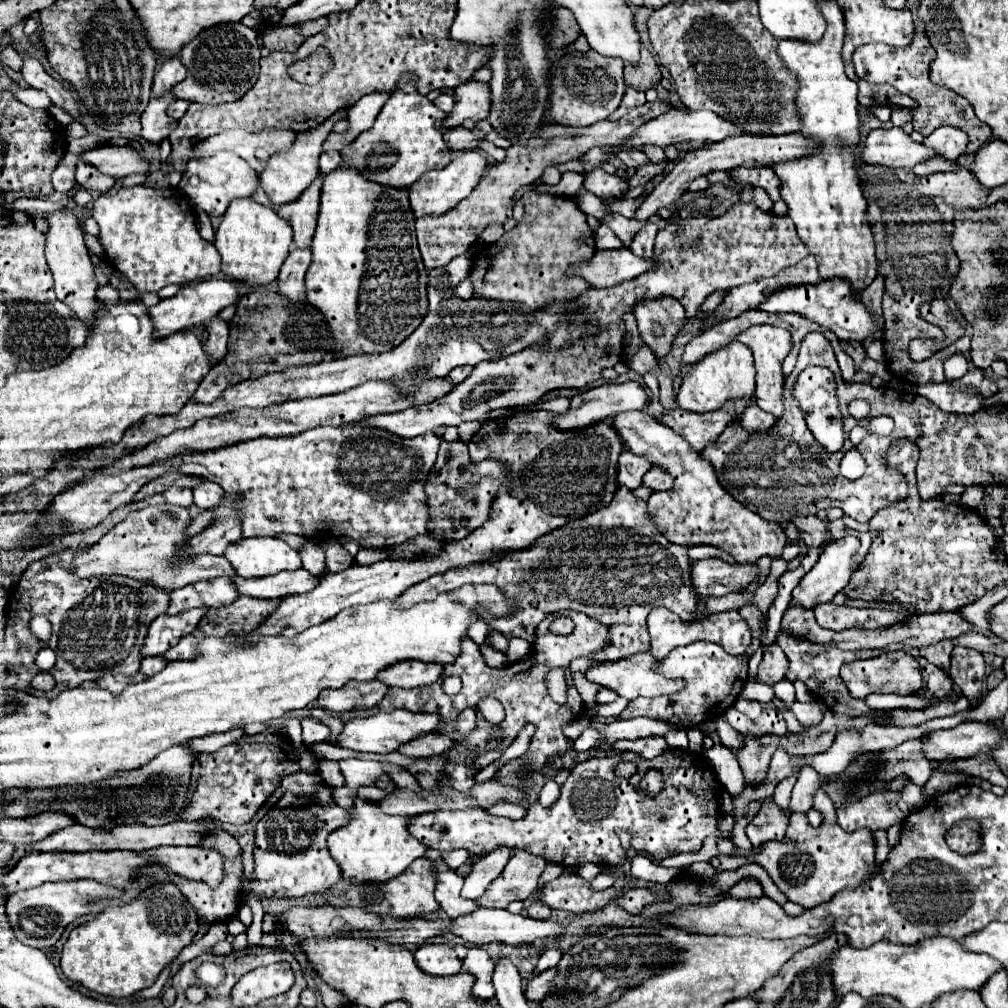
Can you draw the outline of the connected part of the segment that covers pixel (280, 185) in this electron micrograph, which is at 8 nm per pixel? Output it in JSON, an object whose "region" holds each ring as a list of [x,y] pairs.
{"region":[[[340,110],[340,112],[332,114],[324,124],[320,124],[320,126],[308,130],[308,132],[300,132],[294,146],[288,152],[280,152],[280,154],[270,158],[266,170],[260,174],[260,186],[276,206],[290,204],[290,202],[298,200],[306,192],[306,188],[320,176],[318,158],[320,158],[320,152],[322,152],[322,142],[332,132],[334,124],[340,122],[340,120],[346,120],[346,118],[348,118],[346,110]]]}

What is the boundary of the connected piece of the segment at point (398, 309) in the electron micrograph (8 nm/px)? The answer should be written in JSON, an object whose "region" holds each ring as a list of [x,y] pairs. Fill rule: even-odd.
{"region":[[[346,166],[326,174],[306,288],[308,302],[326,316],[342,358],[400,346],[428,312],[428,274],[416,244],[408,192],[368,184]]]}

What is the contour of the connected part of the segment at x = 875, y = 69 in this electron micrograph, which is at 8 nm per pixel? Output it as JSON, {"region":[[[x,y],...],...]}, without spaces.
{"region":[[[914,28],[914,40],[910,46],[894,48],[894,46],[886,46],[882,42],[864,44],[854,52],[852,62],[854,62],[854,70],[856,70],[858,78],[862,78],[866,82],[874,82],[874,84],[884,84],[884,82],[892,84],[902,94],[908,94],[912,100],[916,100],[916,106],[910,110],[916,132],[930,136],[940,126],[960,128],[962,132],[968,134],[968,140],[970,140],[964,154],[974,154],[974,152],[978,152],[978,148],[984,142],[988,142],[992,138],[992,130],[976,118],[976,114],[966,98],[962,98],[956,92],[950,92],[946,88],[938,88],[930,80],[930,62],[934,58],[936,58],[936,54],[934,54],[934,48],[930,46],[928,36],[924,32],[920,32],[918,28]]]}

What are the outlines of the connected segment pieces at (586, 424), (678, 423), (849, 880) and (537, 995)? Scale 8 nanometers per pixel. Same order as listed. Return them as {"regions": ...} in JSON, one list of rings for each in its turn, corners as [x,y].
{"regions":[[[[608,382],[608,384],[602,384],[598,388],[592,388],[592,390],[586,390],[586,392],[580,392],[578,396],[574,396],[570,400],[570,410],[564,414],[558,414],[552,422],[554,422],[554,428],[560,428],[560,430],[590,428],[592,424],[598,424],[606,418],[614,418],[622,412],[642,410],[646,406],[646,402],[648,402],[648,396],[640,384],[636,384],[636,382],[624,382],[624,384]]],[[[728,402],[724,408],[716,412],[706,414],[694,414],[686,410],[672,410],[664,412],[660,418],[656,418],[660,424],[672,428],[676,434],[680,434],[694,452],[702,452],[702,448],[724,432],[728,424],[734,422],[734,402]]],[[[818,790],[814,794],[814,808],[820,810],[824,816],[824,824],[820,828],[812,828],[808,824],[806,814],[794,812],[790,816],[786,836],[782,840],[766,842],[758,856],[754,854],[748,856],[768,872],[772,882],[790,902],[806,910],[822,902],[828,902],[842,888],[862,884],[876,868],[874,860],[876,844],[870,830],[862,828],[858,832],[844,832],[842,828],[838,828],[834,802],[828,798],[824,790]]],[[[554,970],[542,972],[540,976],[536,976],[536,978],[532,980],[532,986],[526,986],[526,992],[524,992],[526,998],[528,998],[528,1000],[542,1000],[542,998],[546,996],[546,992],[548,992],[550,982],[554,980],[554,976],[556,976]]]]}

